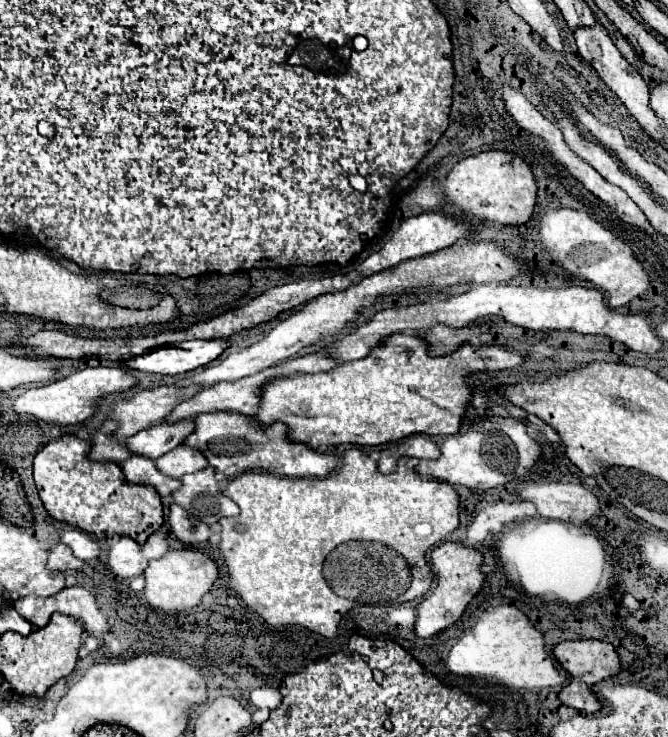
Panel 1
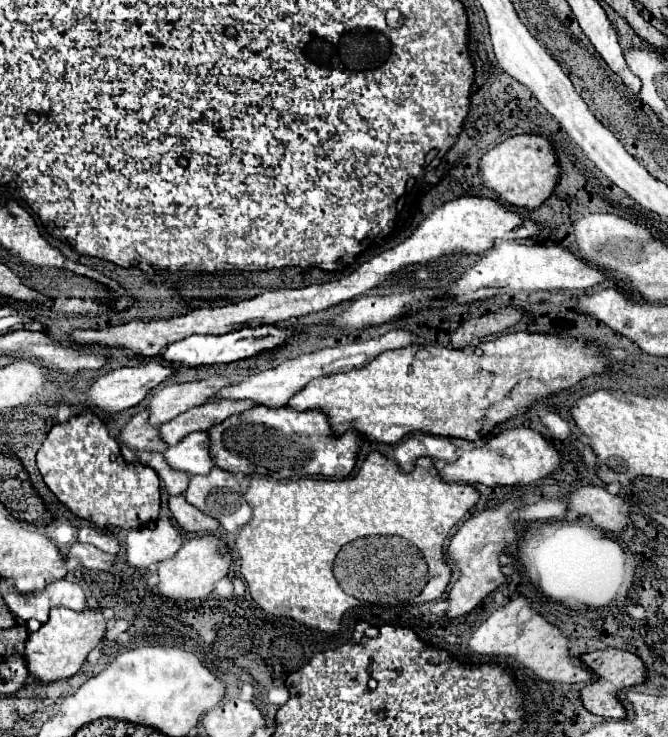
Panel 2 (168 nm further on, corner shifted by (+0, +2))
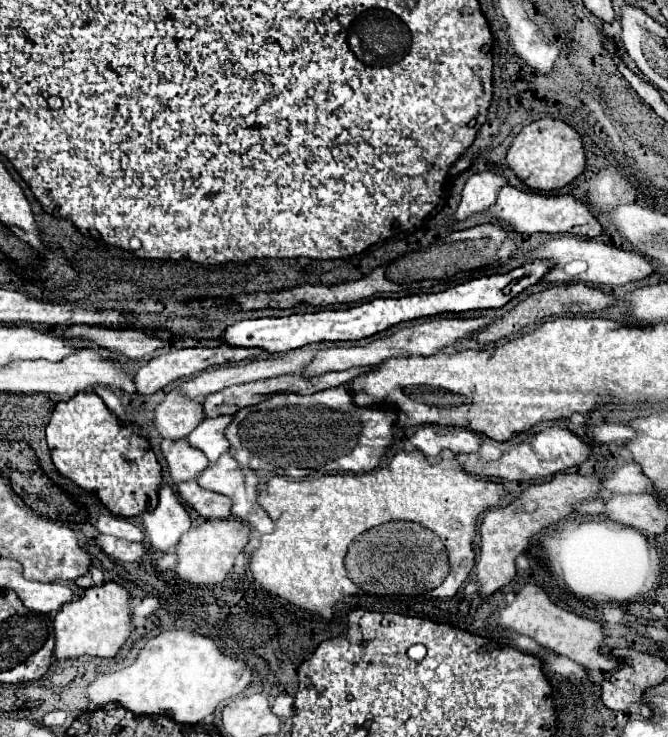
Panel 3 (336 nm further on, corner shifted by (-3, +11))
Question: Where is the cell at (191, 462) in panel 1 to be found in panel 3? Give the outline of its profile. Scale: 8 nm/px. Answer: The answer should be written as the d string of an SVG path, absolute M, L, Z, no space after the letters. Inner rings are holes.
M215 417L215 419L205 419L203 423L199 423L191 435L187 437L189 445L199 451L203 451L209 459L209 463L215 463L221 453L225 453L229 449L229 443L223 435L225 427L229 425L229 419L231 417Z

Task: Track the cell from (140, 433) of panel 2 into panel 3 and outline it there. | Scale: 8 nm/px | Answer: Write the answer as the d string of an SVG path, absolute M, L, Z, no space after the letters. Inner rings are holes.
M179 389L169 391L155 407L155 429L163 439L185 439L201 421L199 401L183 401Z

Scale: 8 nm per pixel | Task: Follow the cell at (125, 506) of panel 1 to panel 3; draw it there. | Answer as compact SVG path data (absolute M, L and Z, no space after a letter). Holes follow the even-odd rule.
M77 393L69 401L57 403L53 417L47 425L47 445L49 445L49 453L51 453L55 469L63 477L67 477L75 485L79 485L83 491L95 493L113 515L129 519L129 517L141 515L141 513L157 507L157 495L159 495L159 487L161 487L161 465L159 465L153 449L149 447L149 443L145 439L141 439L137 435L135 429L123 427L119 423L119 419L115 415L111 415L111 411L107 409L107 405L103 403L103 399L99 395Z

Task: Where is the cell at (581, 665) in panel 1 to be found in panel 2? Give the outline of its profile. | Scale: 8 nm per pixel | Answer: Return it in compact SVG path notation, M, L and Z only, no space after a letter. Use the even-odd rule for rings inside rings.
M616 648L588 652L588 654L582 656L582 660L592 668L594 674L598 674L598 680L592 682L590 686L584 686L582 692L580 692L584 708L588 712L604 716L604 718L626 718L626 708L618 700L618 692L622 688L638 686L638 684L646 682L646 666L644 666L644 662L636 654L630 654L630 652L624 652L624 650L616 650Z

